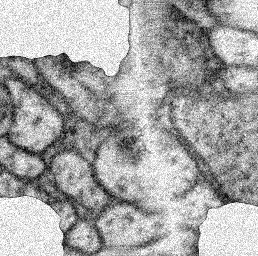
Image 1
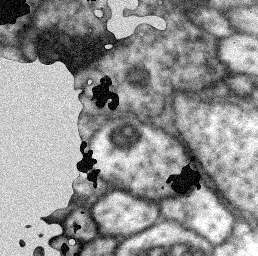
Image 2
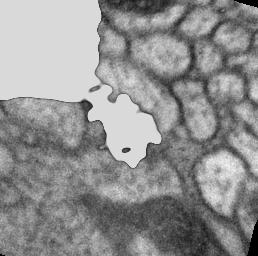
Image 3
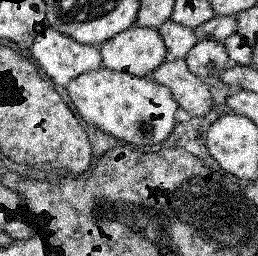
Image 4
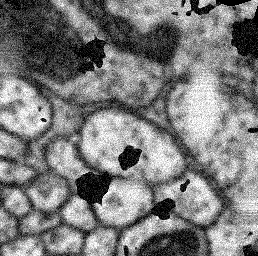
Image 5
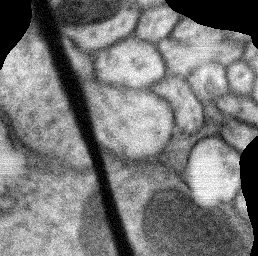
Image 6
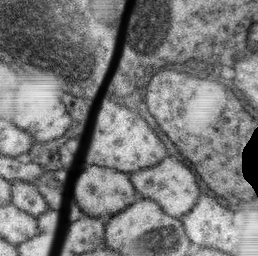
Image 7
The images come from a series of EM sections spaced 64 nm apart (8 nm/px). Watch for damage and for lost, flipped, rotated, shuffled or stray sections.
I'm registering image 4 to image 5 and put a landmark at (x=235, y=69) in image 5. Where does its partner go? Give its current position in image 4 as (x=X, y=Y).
(x=25, y=190)

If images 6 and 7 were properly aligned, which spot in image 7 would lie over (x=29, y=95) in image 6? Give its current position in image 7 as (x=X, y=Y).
(x=238, y=137)

